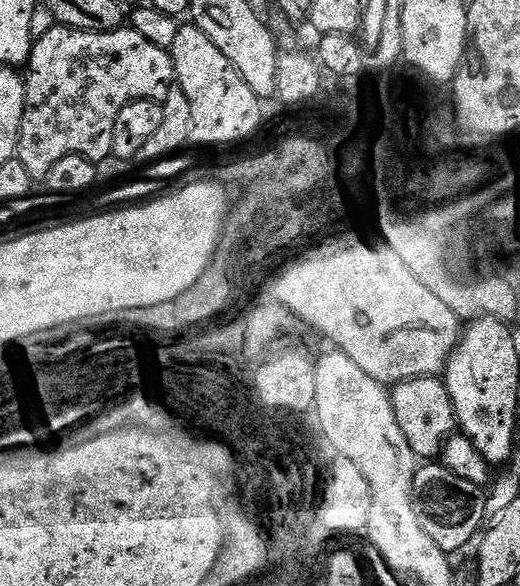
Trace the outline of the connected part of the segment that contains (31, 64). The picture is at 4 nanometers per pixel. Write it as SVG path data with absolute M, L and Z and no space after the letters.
M56 24L49 32L45 32L45 36L34 39L31 56L27 59L25 67L25 85L27 88L27 103L25 104L23 123L19 133L17 157L21 160L21 164L25 164L25 169L28 170L32 180L45 180L49 176L49 171L53 169L53 164L57 164L57 160L63 159L64 156L85 156L89 161L96 164L103 164L106 158L110 159L112 157L111 149L113 148L113 124L117 124L117 112L121 112L121 108L125 108L125 104L137 100L158 102L167 98L171 89L176 85L175 65L168 51L157 48L157 44L149 44L149 40L145 40L145 36L141 36L141 32L136 30L120 28L109 32L89 32L88 30L74 30L68 26Z

